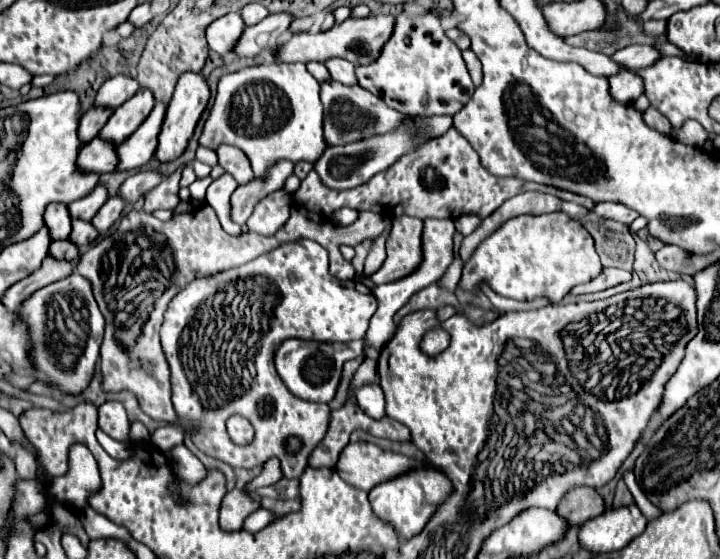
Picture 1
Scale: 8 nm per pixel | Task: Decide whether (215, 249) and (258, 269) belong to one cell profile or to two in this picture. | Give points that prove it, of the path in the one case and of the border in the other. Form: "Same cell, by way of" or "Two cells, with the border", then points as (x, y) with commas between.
Two cells, with the border (207, 276), (217, 275), (222, 271), (241, 267), (250, 261), (254, 261), (260, 255), (265, 255), (277, 249)

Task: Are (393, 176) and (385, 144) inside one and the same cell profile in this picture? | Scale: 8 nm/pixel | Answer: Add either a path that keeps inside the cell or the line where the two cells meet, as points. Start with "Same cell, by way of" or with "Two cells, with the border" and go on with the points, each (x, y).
Two cells, with the border (313, 170), (318, 174), (320, 181), (330, 189), (338, 191), (353, 189), (367, 183), (376, 173), (385, 171), (402, 155), (415, 151), (421, 144)

